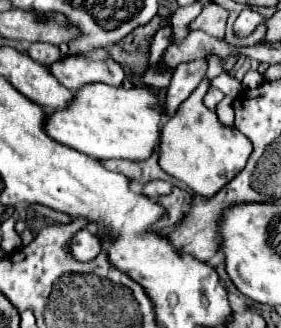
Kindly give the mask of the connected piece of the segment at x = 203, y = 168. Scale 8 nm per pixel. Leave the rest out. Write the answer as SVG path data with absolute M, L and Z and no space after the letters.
M207 55L206 59L208 69L202 83L178 107L176 115L170 117L160 131L158 161L168 175L182 181L188 189L192 189L198 195L212 197L216 191L220 191L232 177L236 177L244 169L248 157L252 155L252 141L244 137L240 131L236 131L234 127L224 127L218 121L216 113L202 105L202 97L210 88L210 80L224 73L217 55Z

